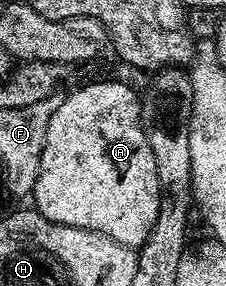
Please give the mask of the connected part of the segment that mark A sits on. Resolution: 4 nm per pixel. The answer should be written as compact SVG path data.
M94 81L91 85L80 86L75 93L68 94L66 98L63 96L48 123L48 135L46 136L44 151L40 159L40 172L38 172L38 178L34 184L32 194L32 200L34 200L32 201L33 208L37 209L40 215L44 215L44 219L48 219L52 223L96 231L108 239L116 239L116 243L126 245L132 250L137 250L138 246L144 243L144 239L148 239L148 231L152 231L152 227L156 223L156 215L160 211L161 198L160 179L156 175L156 159L152 155L150 134L144 124L144 117L142 121L142 105L138 102L138 97L134 94L133 87L125 85L122 81Z

